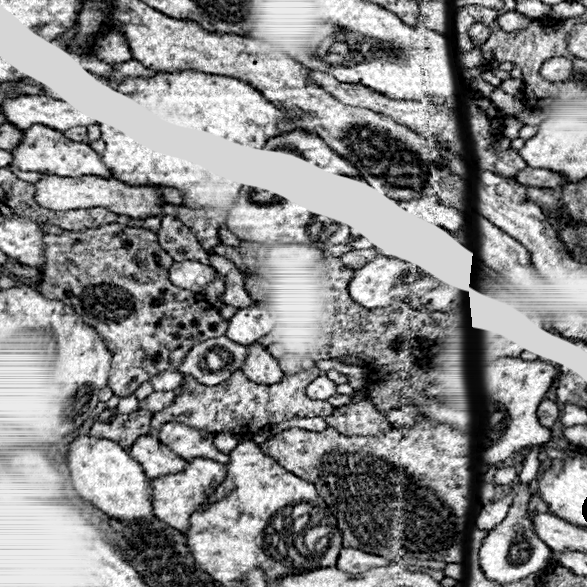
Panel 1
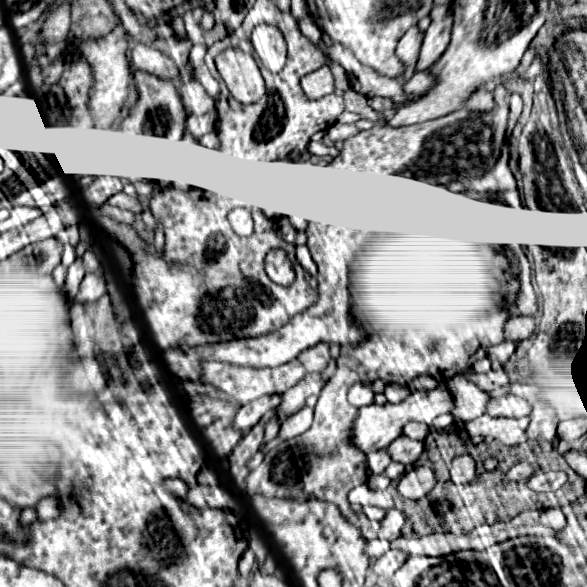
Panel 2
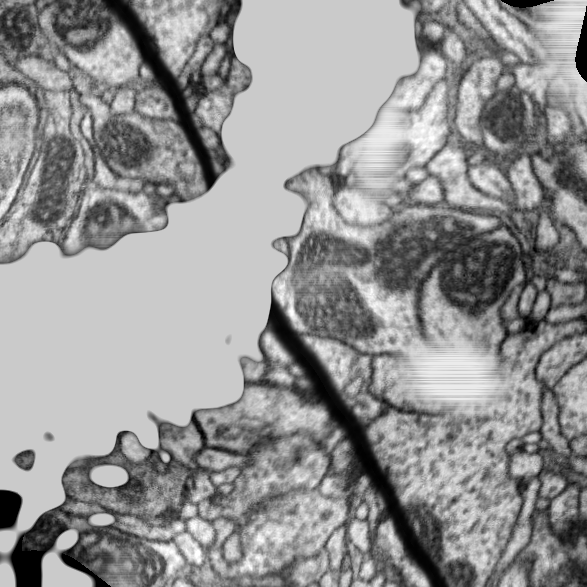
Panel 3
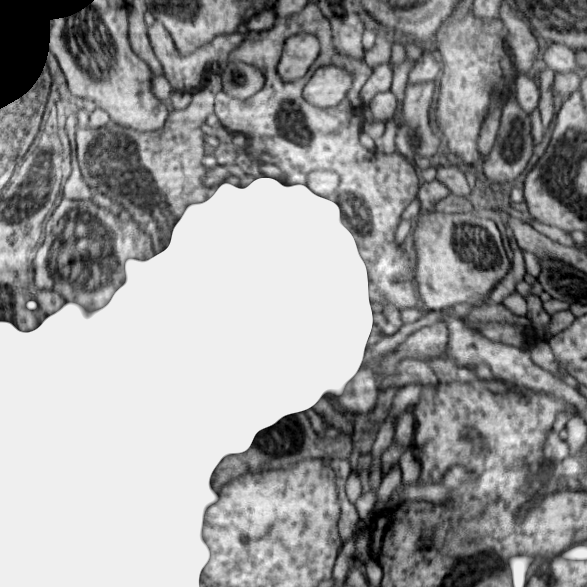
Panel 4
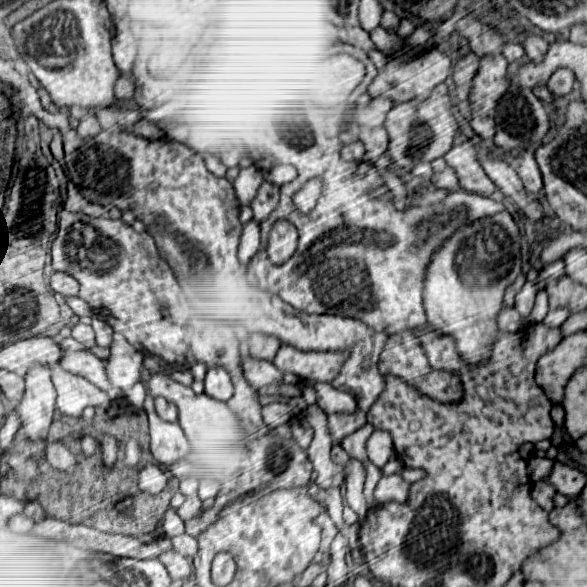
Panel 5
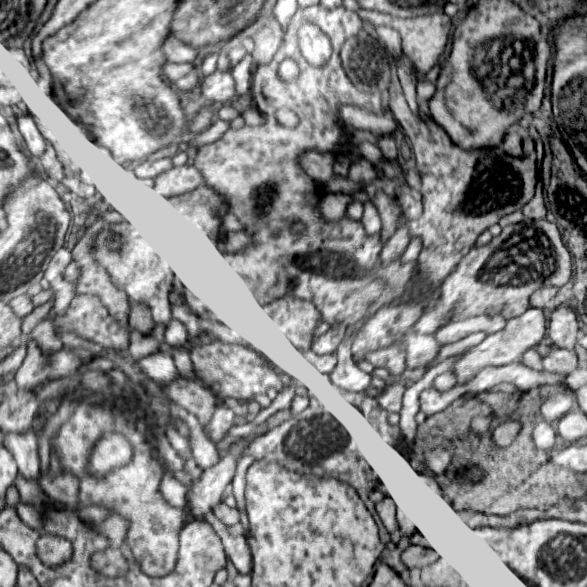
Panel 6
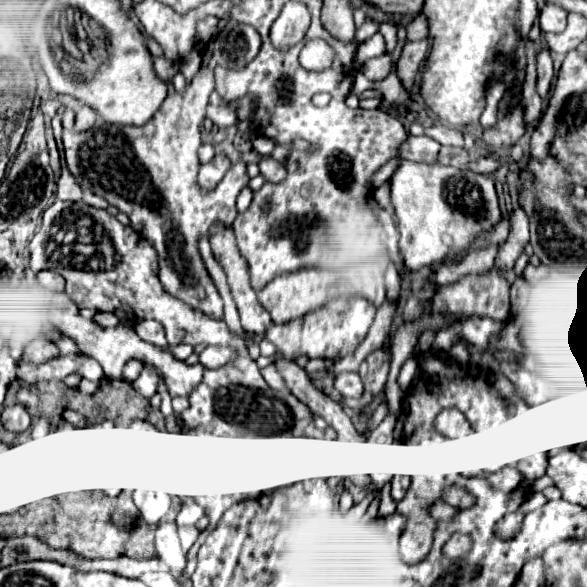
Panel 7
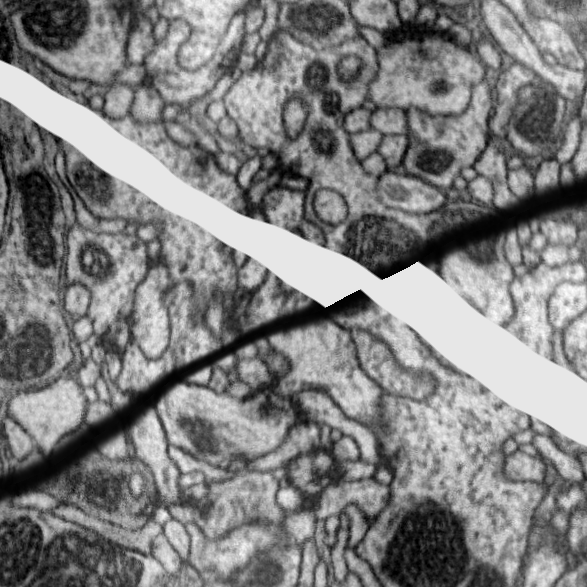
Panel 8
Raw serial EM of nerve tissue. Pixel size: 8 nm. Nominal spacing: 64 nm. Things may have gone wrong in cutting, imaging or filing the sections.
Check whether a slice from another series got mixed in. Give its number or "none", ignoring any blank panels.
1

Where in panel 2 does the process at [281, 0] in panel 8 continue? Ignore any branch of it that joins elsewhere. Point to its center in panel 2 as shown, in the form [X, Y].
[297, 3]

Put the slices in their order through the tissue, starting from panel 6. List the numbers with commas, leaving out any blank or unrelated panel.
6, 7, 4, 2, 5, 3, 8

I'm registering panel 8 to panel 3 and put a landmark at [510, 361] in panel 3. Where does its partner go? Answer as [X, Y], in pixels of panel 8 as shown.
[519, 305]

